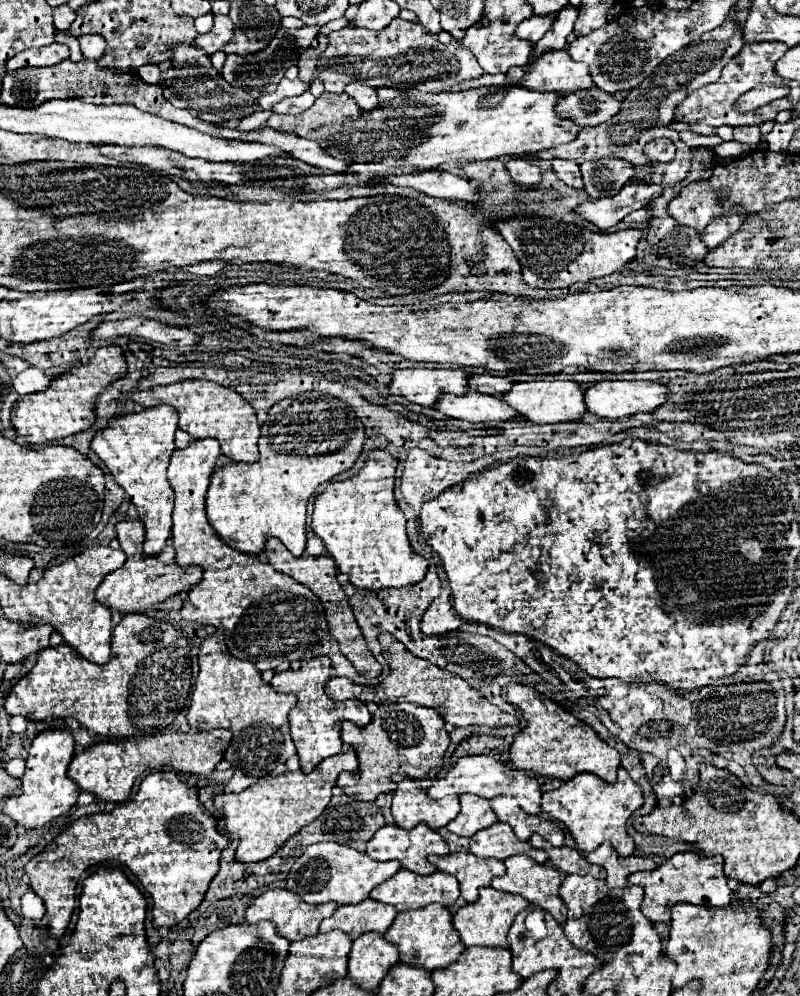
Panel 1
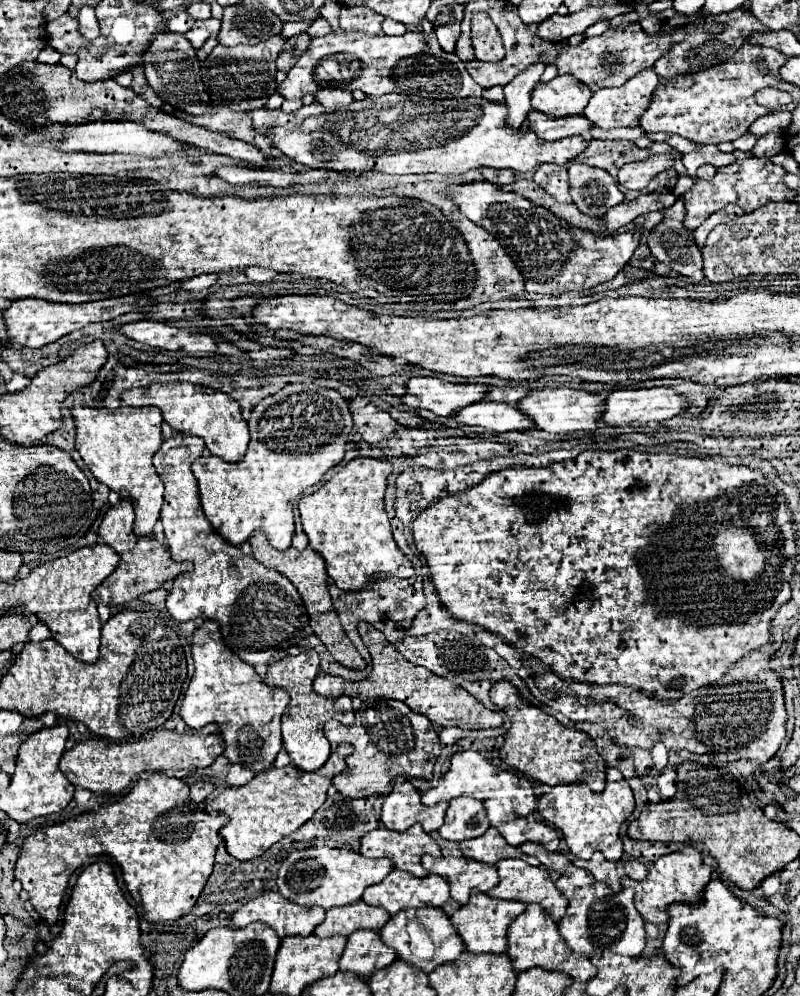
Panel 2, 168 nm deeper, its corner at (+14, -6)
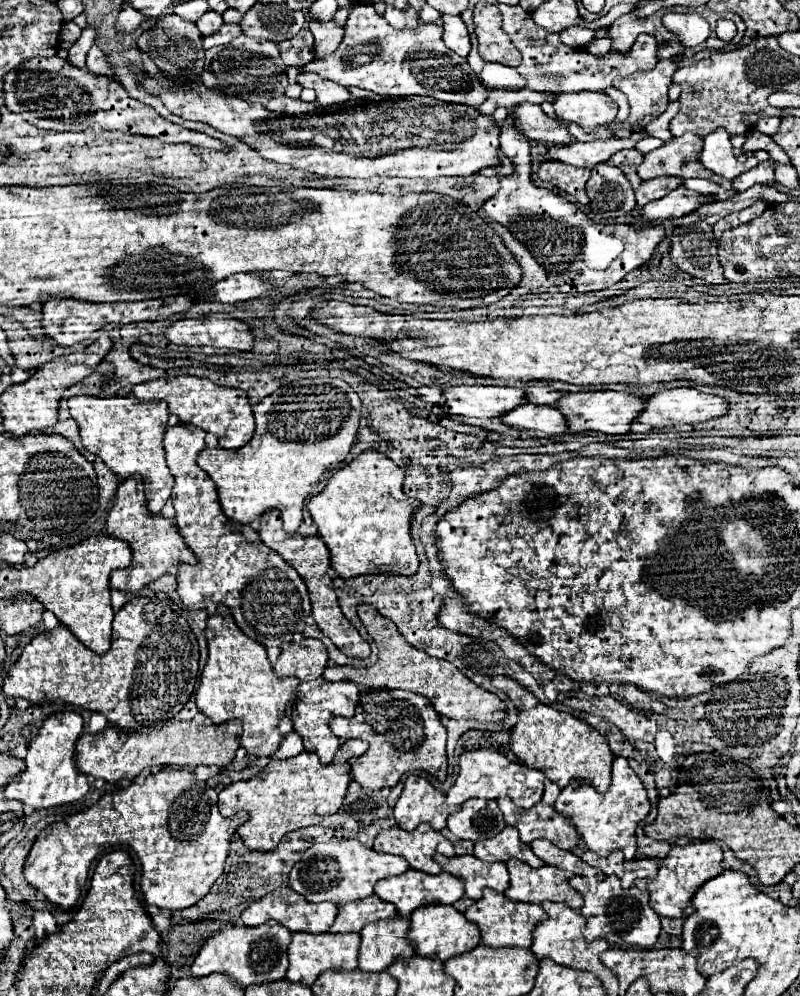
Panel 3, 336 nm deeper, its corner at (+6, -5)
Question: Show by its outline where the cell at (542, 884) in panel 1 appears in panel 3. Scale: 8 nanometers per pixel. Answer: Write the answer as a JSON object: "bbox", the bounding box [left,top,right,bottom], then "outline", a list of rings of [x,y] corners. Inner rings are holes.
{"bbox":[504,858,582,910],"outline":[[[516,858],[508,860],[506,866],[510,872],[510,888],[504,892],[506,898],[534,904],[552,900],[564,902],[574,910],[582,908],[582,896],[568,884],[564,870],[554,866],[532,868]]]}

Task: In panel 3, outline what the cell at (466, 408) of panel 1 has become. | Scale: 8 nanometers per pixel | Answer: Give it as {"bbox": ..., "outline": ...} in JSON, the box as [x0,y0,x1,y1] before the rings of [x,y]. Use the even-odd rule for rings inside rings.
{"bbox":[500,404,568,436],"outline":[[[524,404],[524,406],[520,406],[520,410],[512,410],[512,414],[506,414],[500,420],[506,426],[512,426],[512,428],[542,430],[548,436],[556,436],[556,434],[566,434],[568,432],[566,416],[554,406]]]}

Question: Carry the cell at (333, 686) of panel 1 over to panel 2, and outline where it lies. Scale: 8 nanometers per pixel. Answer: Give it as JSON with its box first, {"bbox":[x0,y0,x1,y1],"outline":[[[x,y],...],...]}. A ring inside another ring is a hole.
{"bbox":[314,631,502,729],"outline":[[[378,631],[374,635],[368,637],[366,635],[366,647],[372,655],[372,673],[368,679],[360,681],[360,683],[348,683],[340,677],[334,675],[326,675],[320,673],[314,679],[314,691],[322,697],[340,697],[340,695],[348,695],[348,697],[358,697],[358,699],[378,699],[378,697],[386,697],[386,699],[398,699],[402,703],[406,703],[412,711],[416,713],[424,713],[432,723],[440,725],[440,727],[460,727],[460,729],[488,729],[488,727],[502,727],[502,715],[486,709],[476,697],[472,697],[470,693],[466,693],[462,687],[456,687],[452,683],[448,683],[446,679],[434,675],[432,671],[412,665],[410,661],[406,661],[390,643],[382,643],[378,645],[376,641]]]}

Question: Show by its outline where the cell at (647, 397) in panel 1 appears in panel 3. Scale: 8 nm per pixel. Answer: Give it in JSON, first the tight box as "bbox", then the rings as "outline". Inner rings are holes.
{"bbox":[638,388,728,430],"outline":[[[696,388],[662,390],[646,398],[646,402],[648,410],[640,414],[638,422],[650,424],[654,430],[672,428],[676,424],[700,424],[728,412],[724,398],[698,392]]]}

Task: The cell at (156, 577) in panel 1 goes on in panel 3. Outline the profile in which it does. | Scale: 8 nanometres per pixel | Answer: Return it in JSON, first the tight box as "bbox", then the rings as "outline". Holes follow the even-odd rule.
{"bbox":[106,476,196,592],"outline":[[[132,476],[118,484],[114,504],[106,518],[106,530],[110,536],[126,540],[132,548],[132,564],[128,568],[128,588],[126,588],[130,592],[136,592],[142,586],[150,584],[152,580],[164,576],[170,566],[176,566],[180,562],[196,564],[196,556],[180,536],[176,522],[164,518],[162,514],[148,512],[142,476]]]}

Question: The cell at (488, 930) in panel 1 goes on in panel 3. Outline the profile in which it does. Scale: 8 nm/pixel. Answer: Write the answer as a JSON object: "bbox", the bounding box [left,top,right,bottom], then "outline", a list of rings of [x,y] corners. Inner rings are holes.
{"bbox":[464,888,548,948],"outline":[[[486,888],[484,896],[474,902],[464,916],[478,924],[480,932],[482,932],[482,944],[492,946],[492,948],[500,948],[500,946],[520,946],[520,948],[530,948],[532,946],[532,932],[534,928],[544,922],[548,918],[548,914],[542,910],[540,904],[520,904],[514,900],[508,900],[504,894]]]}

